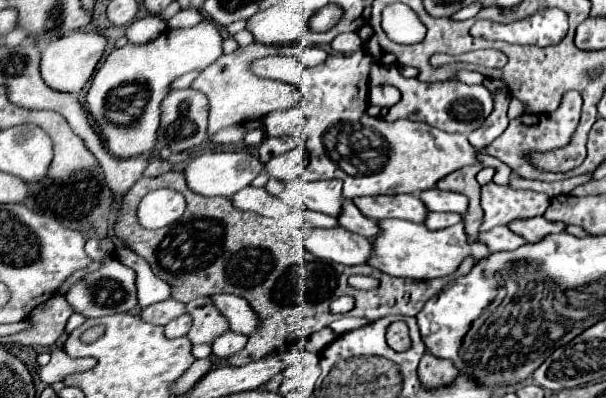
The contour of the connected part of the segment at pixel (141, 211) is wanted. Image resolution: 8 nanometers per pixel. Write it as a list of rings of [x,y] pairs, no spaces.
[[[156,189],[142,197],[136,217],[144,229],[160,229],[178,221],[186,209],[186,201],[174,189]]]

